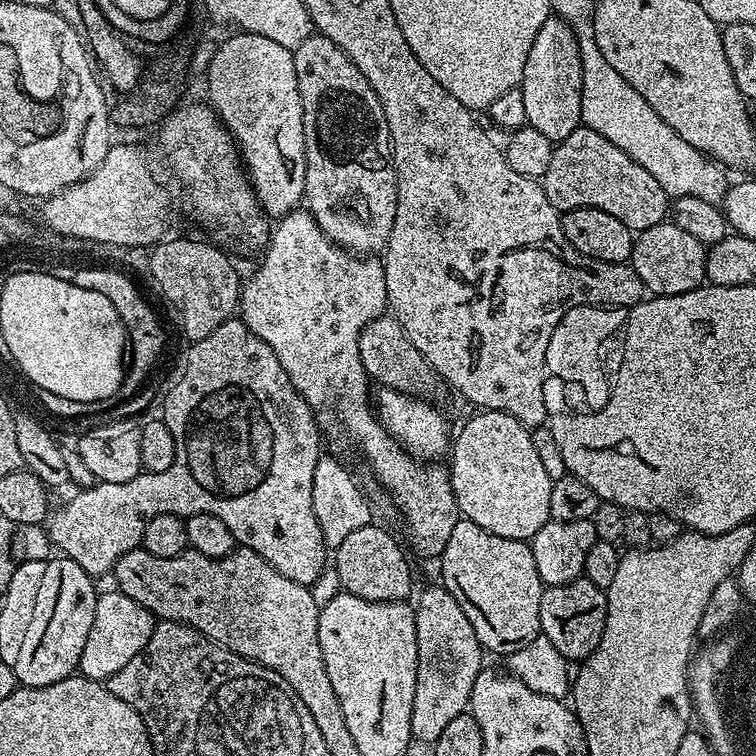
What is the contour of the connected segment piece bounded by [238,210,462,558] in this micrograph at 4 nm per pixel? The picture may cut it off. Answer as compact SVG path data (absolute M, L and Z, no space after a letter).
M307 210L288 212L279 217L271 229L262 255L264 261L257 266L256 273L249 280L247 277L243 281L240 289L239 319L244 321L251 332L258 334L258 338L262 338L262 342L266 342L270 350L274 350L294 390L298 390L300 397L311 406L317 425L326 430L331 424L337 424L342 431L348 432L349 438L356 443L357 450L364 452L369 470L400 507L404 524L413 536L413 546L424 556L439 558L442 550L446 550L446 542L454 526L462 519L448 469L440 462L421 463L384 429L376 414L370 392L368 396L370 381L362 366L362 358L358 358L360 331L374 318L385 315L388 308L383 263L379 259L361 258L347 252L345 248L339 248Z

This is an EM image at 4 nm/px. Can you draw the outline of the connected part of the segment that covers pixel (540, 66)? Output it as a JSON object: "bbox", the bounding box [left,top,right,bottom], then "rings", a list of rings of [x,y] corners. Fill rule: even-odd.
{"bbox":[520,16,583,142],"rings":[[[549,16],[546,22],[542,22],[542,30],[534,34],[534,46],[530,46],[530,58],[526,58],[526,70],[520,79],[522,102],[526,102],[527,127],[546,134],[546,138],[553,142],[570,138],[570,134],[581,127],[583,69],[574,30],[559,16]]]}

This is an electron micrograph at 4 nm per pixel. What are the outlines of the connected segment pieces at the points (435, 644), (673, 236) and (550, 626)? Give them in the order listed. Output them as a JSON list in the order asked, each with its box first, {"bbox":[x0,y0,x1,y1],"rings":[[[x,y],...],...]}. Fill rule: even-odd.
[{"bbox":[410,587,486,745],"rings":[[[444,587],[428,588],[414,600],[418,634],[418,678],[414,686],[414,710],[410,714],[413,741],[435,745],[446,725],[468,711],[474,678],[478,678],[486,656],[470,626],[470,618],[458,606],[454,594]],[[484,660],[484,661],[483,661]]]},{"bbox":[630,222,707,297],"rings":[[[671,222],[650,226],[632,241],[630,263],[653,297],[686,294],[687,291],[701,287],[706,280],[707,261],[705,245]]]},{"bbox":[540,578,608,662],"rings":[[[581,578],[562,586],[545,587],[540,603],[540,630],[567,661],[583,662],[602,642],[607,613],[608,593],[594,586],[594,582]]]}]

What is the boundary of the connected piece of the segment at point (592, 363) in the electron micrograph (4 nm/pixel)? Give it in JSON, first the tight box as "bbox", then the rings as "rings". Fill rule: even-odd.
{"bbox":[545,305,627,411],"rings":[[[603,305],[574,307],[567,311],[562,321],[555,327],[546,348],[545,369],[551,376],[560,378],[565,384],[584,387],[585,406],[589,411],[600,410],[608,400],[611,387],[603,384],[602,373],[592,372],[596,366],[598,350],[604,338],[610,337],[625,325],[627,309]],[[572,383],[572,384],[571,384]]]}

